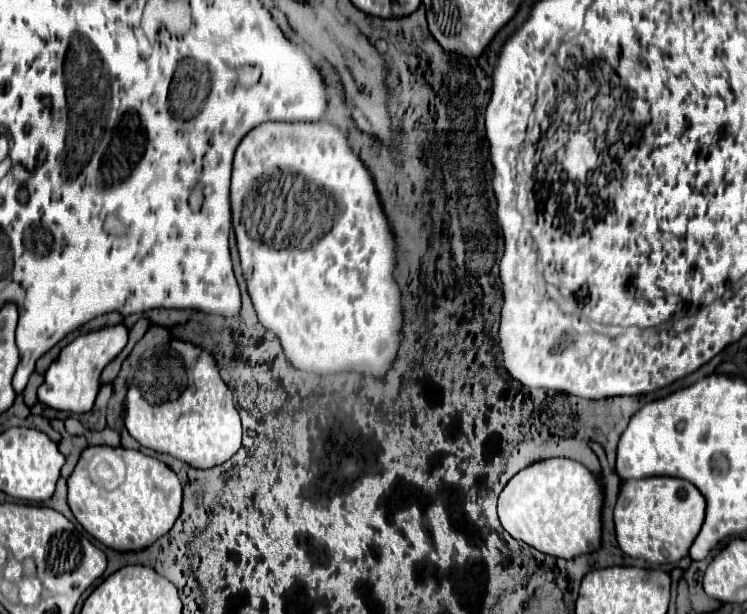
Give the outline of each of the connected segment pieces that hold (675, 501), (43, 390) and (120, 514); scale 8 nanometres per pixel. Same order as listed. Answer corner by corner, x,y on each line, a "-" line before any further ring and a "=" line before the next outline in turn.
675,477
629,479
621,483
614,508
615,535
623,553
649,563
677,563
689,553
705,519
705,497
699,489
=
123,323
79,335
73,343
61,349
59,359
53,361
51,367
45,371
45,383
39,387
39,401
57,411
71,411
71,413
91,411
101,387
99,377
103,367
111,359
115,359
125,345
127,345
127,327
=
99,447
85,449
81,459
79,459
79,463
77,463
77,467
75,467
75,471
67,479
67,485
69,485
67,501
69,501
69,507
71,507
73,515
75,515
75,519
83,525
83,529
89,535
93,535
97,541
101,541
103,545
107,545
111,549
117,549
117,551
141,551
141,549
151,547
159,537
163,537
165,533
171,531
175,519
181,513
181,483
179,483
177,475
165,463
143,455
141,451
131,451
131,449
117,447
113,451
125,461
125,467
127,467
125,481
117,489
107,491
107,489
95,485
91,481
91,477
89,477
89,471
87,471
87,465
93,459
93,455
97,453
97,449

